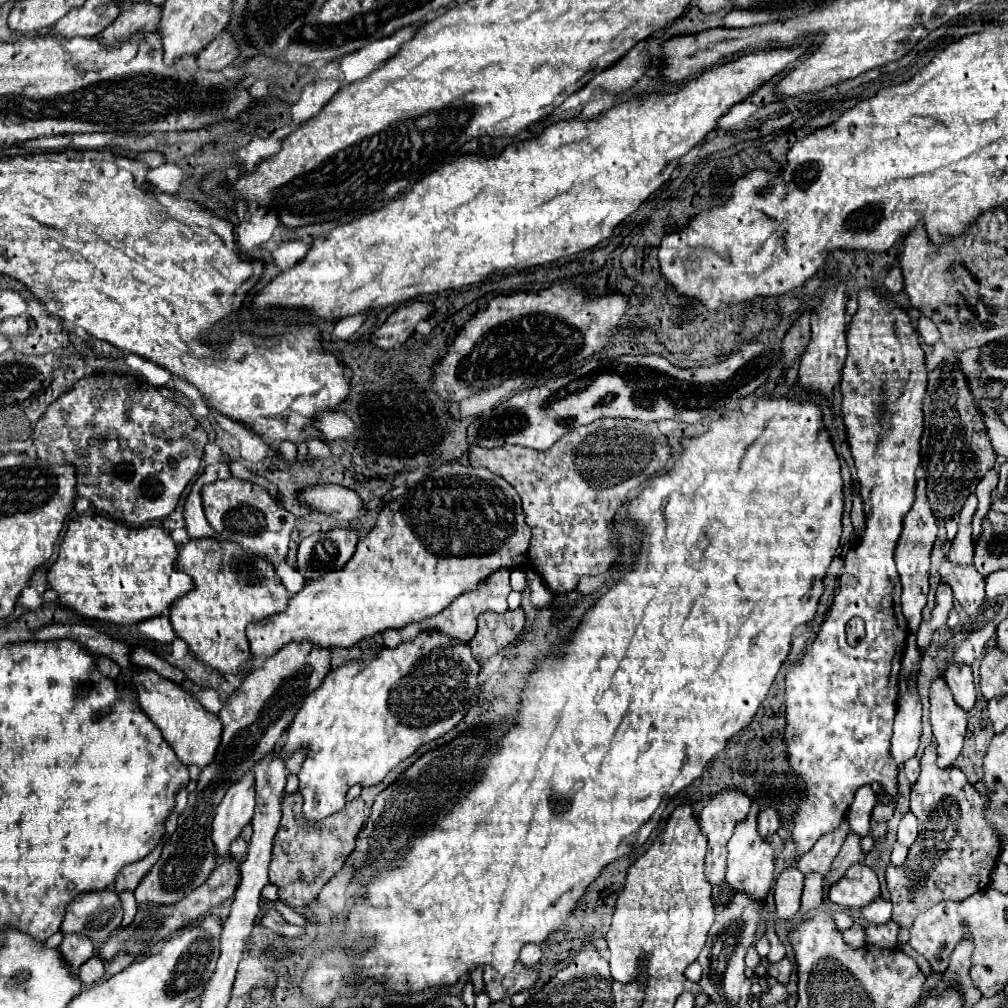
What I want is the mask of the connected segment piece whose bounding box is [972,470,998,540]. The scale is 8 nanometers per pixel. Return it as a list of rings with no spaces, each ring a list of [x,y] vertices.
[[[990,470],[988,472],[988,476],[984,478],[984,480],[980,480],[980,484],[978,484],[978,488],[976,488],[976,496],[978,496],[978,508],[976,508],[976,514],[974,514],[974,532],[972,532],[972,538],[976,540],[976,536],[980,534],[980,520],[982,520],[982,516],[988,512],[988,508],[990,508],[990,492],[996,488],[996,484],[998,484],[998,472],[996,470]]]

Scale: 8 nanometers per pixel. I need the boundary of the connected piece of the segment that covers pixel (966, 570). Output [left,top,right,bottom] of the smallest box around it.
[938,558,984,612]

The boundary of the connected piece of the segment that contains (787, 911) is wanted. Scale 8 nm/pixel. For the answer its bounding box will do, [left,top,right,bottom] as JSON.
[774,866,804,920]

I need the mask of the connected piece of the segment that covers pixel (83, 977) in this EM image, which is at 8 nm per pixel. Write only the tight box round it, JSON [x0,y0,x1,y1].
[78,956,104,988]

